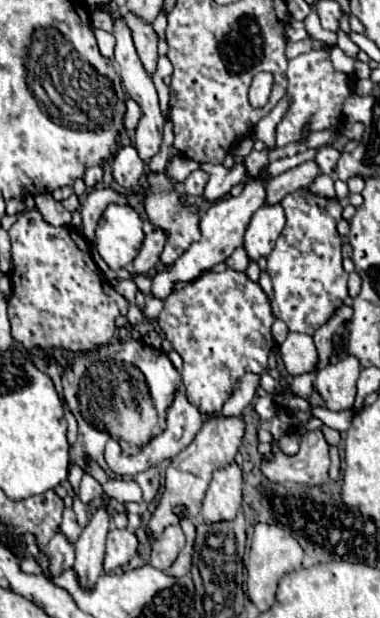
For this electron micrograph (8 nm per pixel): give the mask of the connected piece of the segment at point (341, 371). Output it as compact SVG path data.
M352 354L342 356L336 364L328 364L316 376L316 388L322 394L328 410L348 410L356 398L356 380L360 360Z

